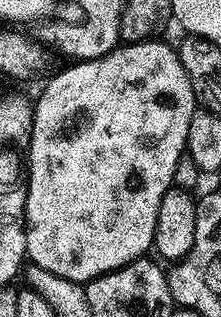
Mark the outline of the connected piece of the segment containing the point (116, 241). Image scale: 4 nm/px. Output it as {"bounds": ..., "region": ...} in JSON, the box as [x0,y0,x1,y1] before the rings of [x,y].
{"bounds":[25,40,199,284],"region":[[[150,40],[150,41],[147,41],[147,42],[127,42],[127,43],[124,43],[124,44],[119,44],[119,45],[118,45],[118,46],[117,46],[117,47],[116,47],[116,48],[115,48],[115,49],[113,49],[113,50],[112,50],[112,51],[111,51],[111,52],[107,52],[107,53],[106,53],[106,54],[104,54],[104,55],[103,55],[103,57],[102,57],[102,58],[87,58],[87,59],[84,59],[84,60],[77,60],[77,61],[74,61],[74,62],[73,62],[73,63],[72,63],[72,64],[69,64],[69,67],[67,67],[67,68],[66,68],[66,70],[61,70],[61,71],[59,71],[59,72],[58,72],[58,74],[57,74],[57,75],[55,75],[55,76],[54,76],[54,78],[53,78],[53,79],[51,79],[51,80],[50,80],[50,82],[49,82],[49,83],[47,83],[47,84],[46,84],[46,86],[45,86],[45,87],[43,87],[43,88],[42,88],[42,90],[41,90],[41,95],[39,95],[39,96],[38,96],[38,98],[35,98],[35,105],[34,105],[34,108],[33,108],[33,131],[32,131],[32,132],[31,132],[31,140],[30,140],[30,141],[29,141],[29,152],[28,152],[28,155],[27,155],[27,177],[28,177],[28,179],[29,179],[29,187],[28,187],[28,188],[27,188],[27,204],[26,204],[26,205],[25,205],[25,253],[26,253],[26,255],[27,255],[27,258],[28,258],[28,261],[29,261],[29,262],[30,262],[30,263],[32,263],[32,265],[35,265],[35,266],[38,266],[38,267],[39,267],[39,268],[43,268],[43,269],[44,269],[44,270],[46,270],[46,271],[47,271],[47,272],[53,272],[53,273],[54,273],[54,274],[55,274],[55,276],[61,276],[61,277],[62,277],[62,278],[63,278],[63,280],[71,280],[71,281],[72,281],[72,282],[80,282],[80,283],[82,283],[82,284],[84,284],[84,283],[86,283],[86,282],[90,282],[90,281],[91,281],[91,279],[92,279],[92,278],[98,278],[98,277],[99,277],[99,276],[103,276],[103,275],[104,275],[104,274],[106,274],[106,273],[107,273],[107,272],[111,272],[111,271],[112,271],[112,270],[118,270],[118,269],[119,269],[119,268],[123,268],[123,267],[124,267],[124,266],[126,266],[126,265],[127,265],[127,264],[131,264],[131,263],[132,263],[132,262],[134,262],[134,261],[135,261],[135,260],[136,260],[136,259],[137,259],[137,258],[143,258],[143,257],[146,257],[146,255],[148,255],[148,254],[149,254],[149,253],[150,253],[150,251],[152,251],[152,250],[153,250],[153,237],[154,237],[154,236],[155,236],[155,220],[156,220],[156,219],[157,219],[157,217],[158,217],[158,216],[159,216],[159,204],[160,204],[160,203],[161,203],[161,201],[162,201],[162,200],[163,200],[163,196],[164,196],[164,195],[165,195],[165,193],[167,193],[167,192],[168,192],[168,191],[169,191],[169,190],[170,190],[170,188],[171,188],[171,187],[172,187],[172,186],[173,186],[173,185],[174,185],[174,182],[173,182],[173,177],[175,177],[175,176],[176,176],[176,174],[177,174],[177,165],[179,165],[179,164],[180,164],[180,162],[181,162],[181,158],[182,158],[182,162],[183,162],[183,155],[184,155],[184,154],[185,154],[185,153],[186,153],[186,148],[185,148],[185,145],[186,145],[186,144],[187,144],[187,128],[191,128],[191,116],[192,116],[192,115],[193,115],[193,114],[194,114],[194,112],[196,112],[196,110],[198,110],[198,108],[199,108],[199,103],[198,103],[198,100],[197,100],[197,97],[196,97],[196,96],[195,96],[195,92],[194,92],[194,91],[193,91],[193,89],[192,89],[192,88],[191,88],[191,80],[190,80],[190,79],[189,79],[189,77],[188,77],[188,76],[187,76],[187,72],[186,72],[186,71],[185,71],[185,69],[184,69],[184,68],[183,68],[183,64],[182,64],[182,63],[181,63],[181,56],[180,56],[180,53],[178,53],[178,51],[177,51],[177,50],[176,50],[176,49],[174,49],[174,47],[173,47],[173,50],[172,50],[172,48],[171,48],[171,47],[169,47],[169,46],[168,46],[168,44],[167,44],[167,43],[165,43],[165,42],[161,42],[161,41],[165,41],[165,40]]]}

